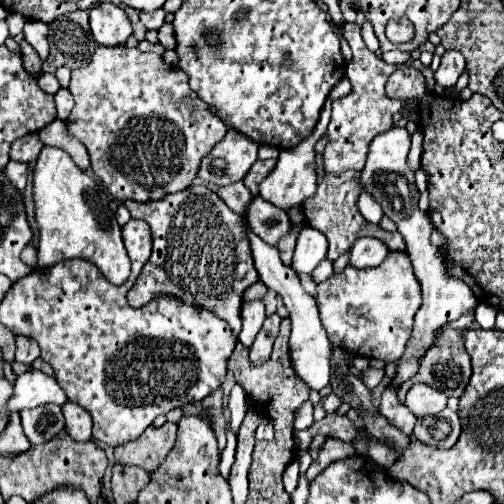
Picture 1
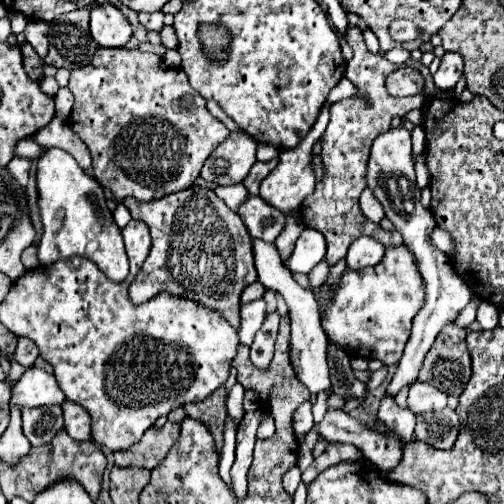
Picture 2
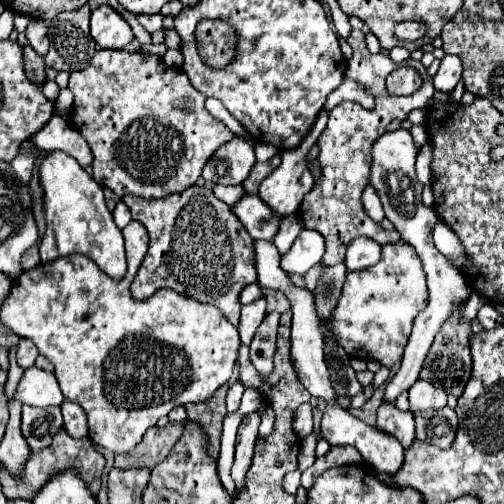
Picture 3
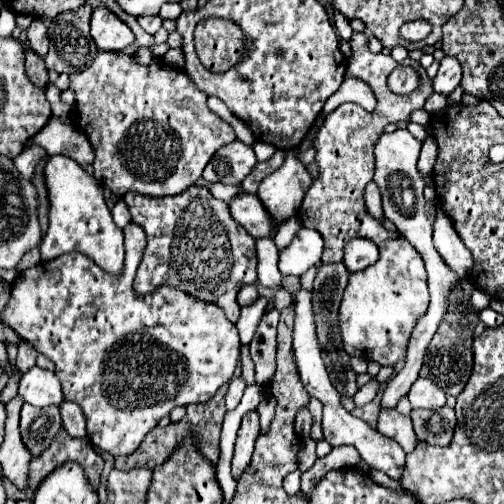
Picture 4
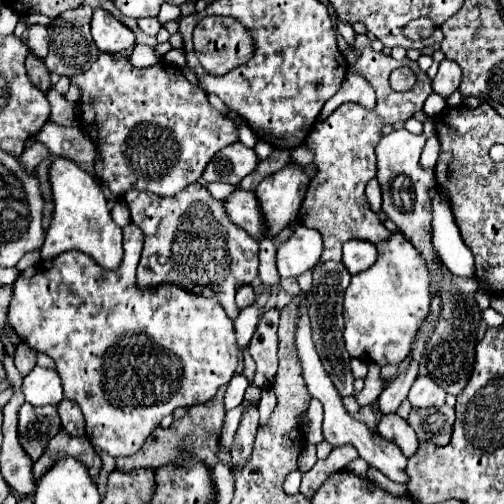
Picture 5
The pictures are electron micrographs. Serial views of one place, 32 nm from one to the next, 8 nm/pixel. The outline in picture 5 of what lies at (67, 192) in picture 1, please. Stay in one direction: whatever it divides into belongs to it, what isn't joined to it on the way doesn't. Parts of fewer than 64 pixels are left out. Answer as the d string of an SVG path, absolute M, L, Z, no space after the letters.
M68 158L52 160L48 174L50 174L50 186L52 186L54 212L52 212L50 228L46 232L46 240L40 248L42 260L56 258L68 250L80 250L92 256L98 266L112 270L112 272L118 270L122 264L122 256L124 256L122 228L116 226L110 216L100 182Z

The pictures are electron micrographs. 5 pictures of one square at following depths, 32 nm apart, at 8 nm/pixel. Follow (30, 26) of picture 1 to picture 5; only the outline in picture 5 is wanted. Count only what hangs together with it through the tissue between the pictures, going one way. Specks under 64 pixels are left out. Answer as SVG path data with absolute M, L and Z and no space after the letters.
M42 24L28 26L28 48L32 54L36 54L38 58L44 58L48 54L49 44L46 26L42 26Z

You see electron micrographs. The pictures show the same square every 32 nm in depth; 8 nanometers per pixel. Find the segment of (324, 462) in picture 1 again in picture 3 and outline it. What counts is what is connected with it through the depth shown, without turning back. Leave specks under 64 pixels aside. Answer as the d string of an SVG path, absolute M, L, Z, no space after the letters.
M332 446L328 450L328 454L320 456L314 460L314 464L302 472L302 486L308 490L314 484L314 478L320 476L324 470L332 468L332 466L342 466L342 464L356 464L360 462L362 456L360 452L356 452L356 448L352 446Z

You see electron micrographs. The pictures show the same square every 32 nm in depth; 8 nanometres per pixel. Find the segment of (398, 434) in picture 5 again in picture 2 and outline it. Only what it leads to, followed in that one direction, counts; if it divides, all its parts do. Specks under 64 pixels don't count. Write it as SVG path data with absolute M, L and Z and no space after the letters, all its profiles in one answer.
M384 394L382 404L380 404L380 410L378 410L378 418L380 418L388 428L396 430L406 442L412 440L416 416L414 416L408 408L400 408L392 396Z

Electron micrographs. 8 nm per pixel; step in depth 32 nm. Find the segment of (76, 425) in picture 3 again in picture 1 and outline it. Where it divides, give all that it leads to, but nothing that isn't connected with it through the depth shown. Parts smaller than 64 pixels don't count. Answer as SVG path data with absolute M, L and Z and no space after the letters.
M66 402L62 406L64 418L66 418L66 432L76 442L88 442L92 440L92 420L90 414L76 402Z

